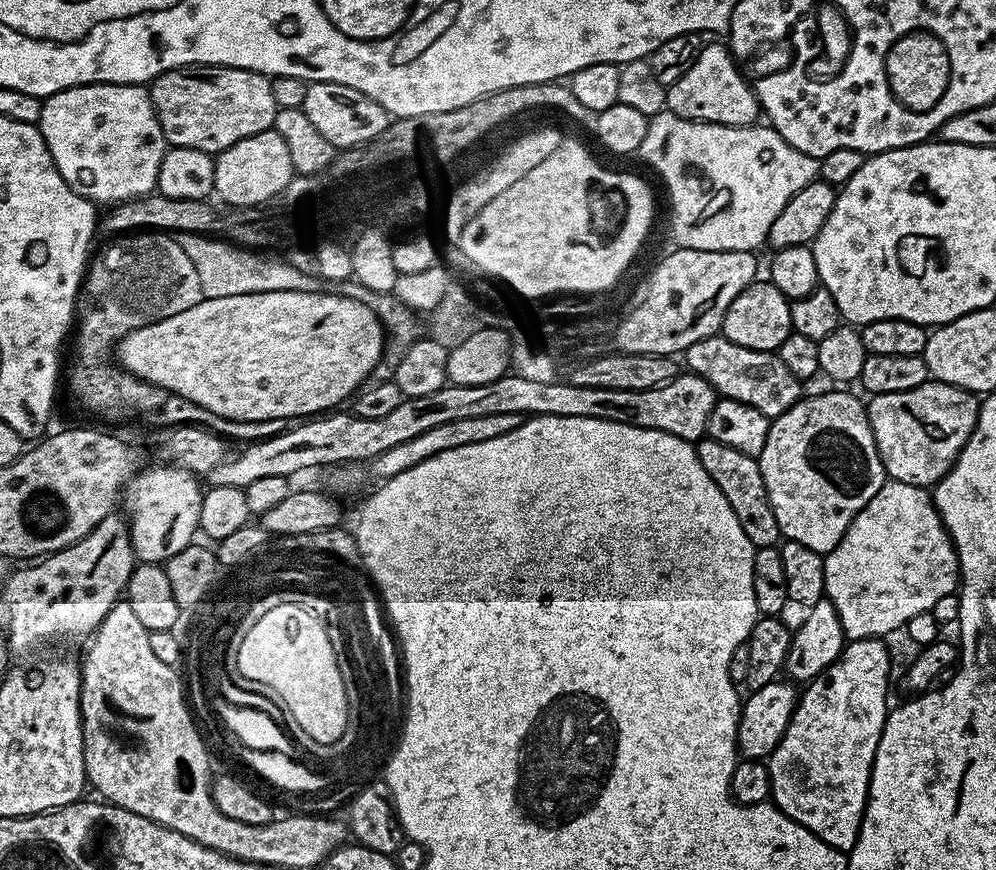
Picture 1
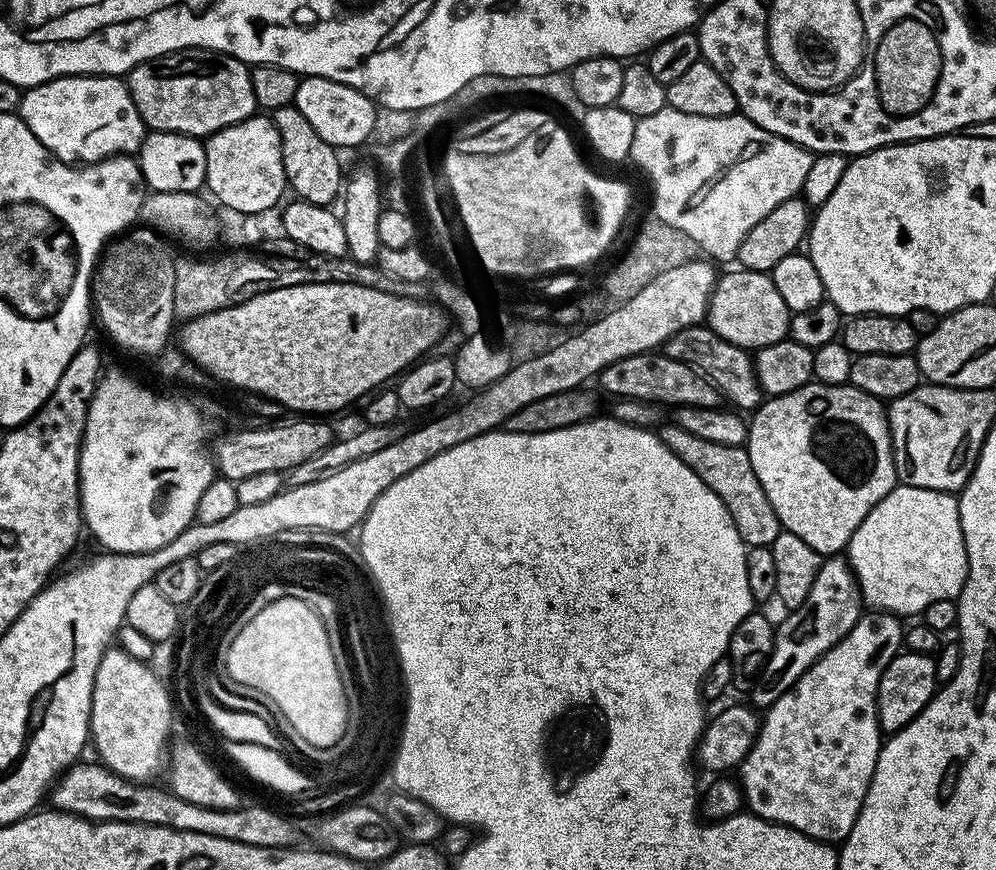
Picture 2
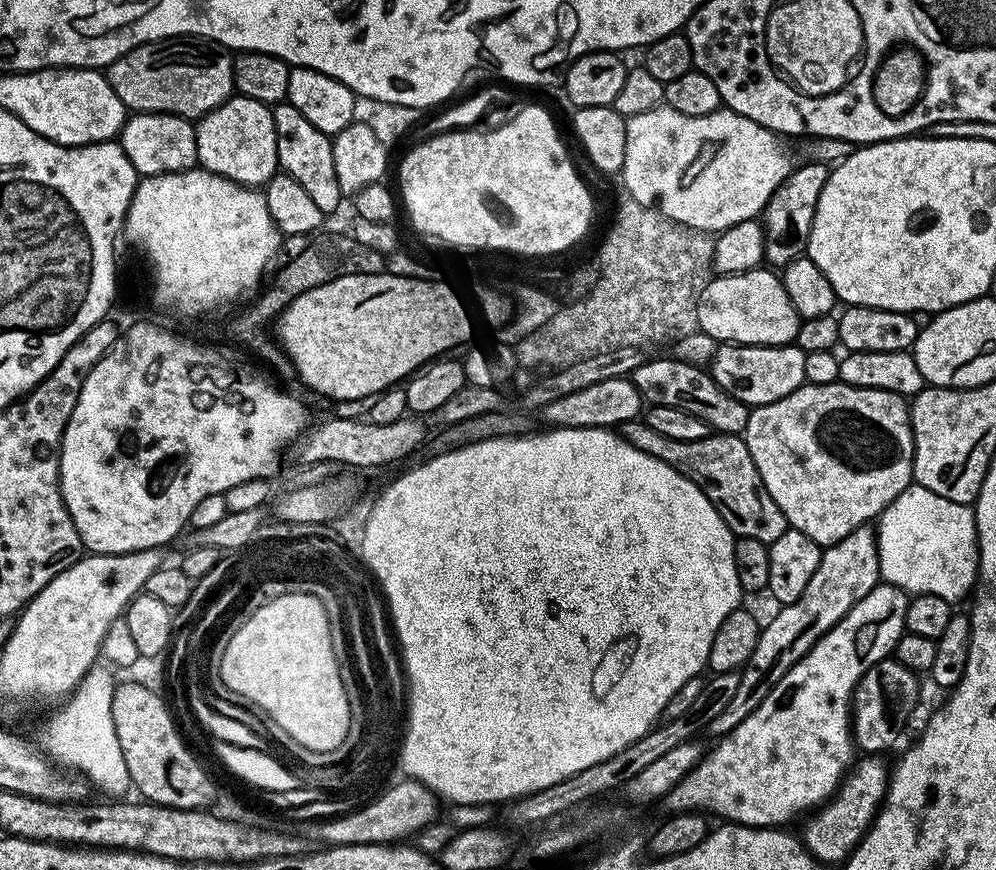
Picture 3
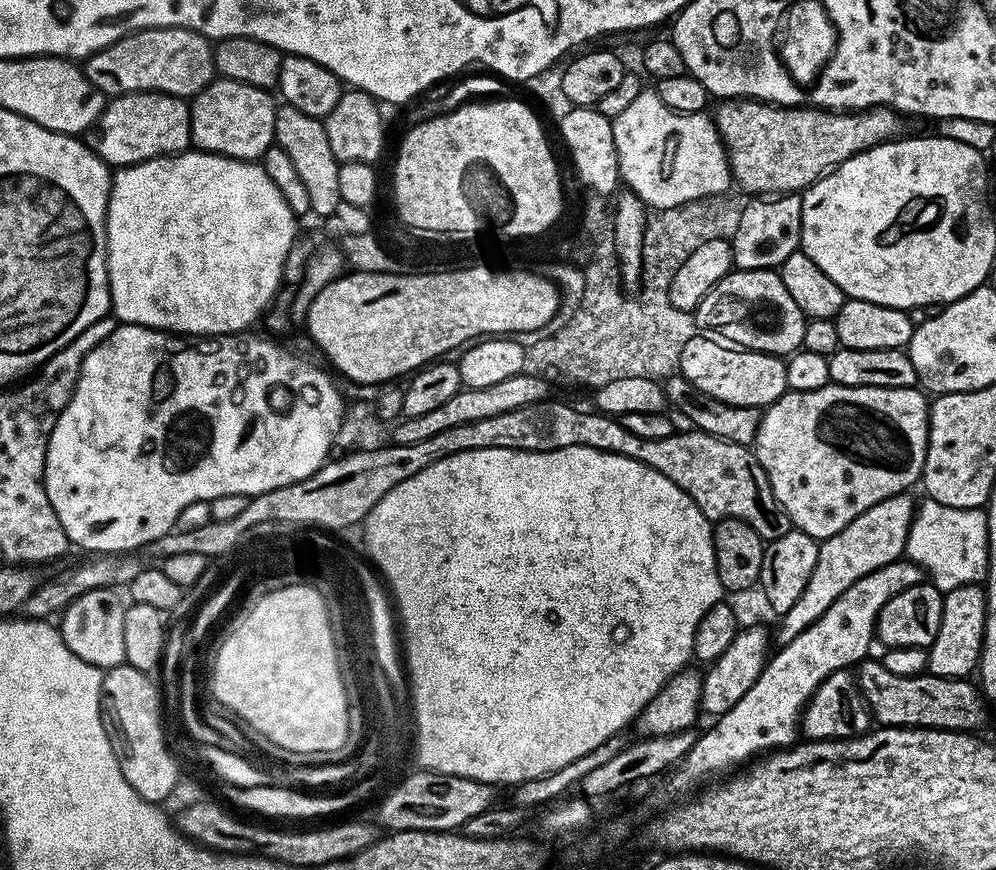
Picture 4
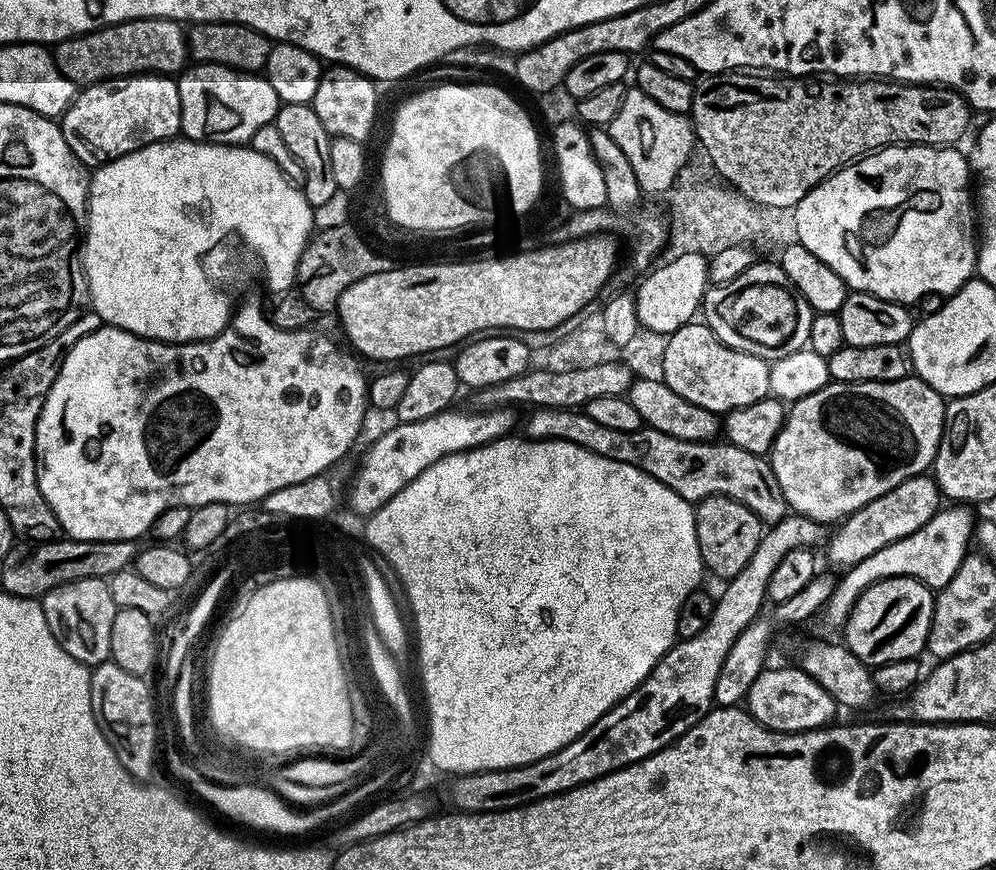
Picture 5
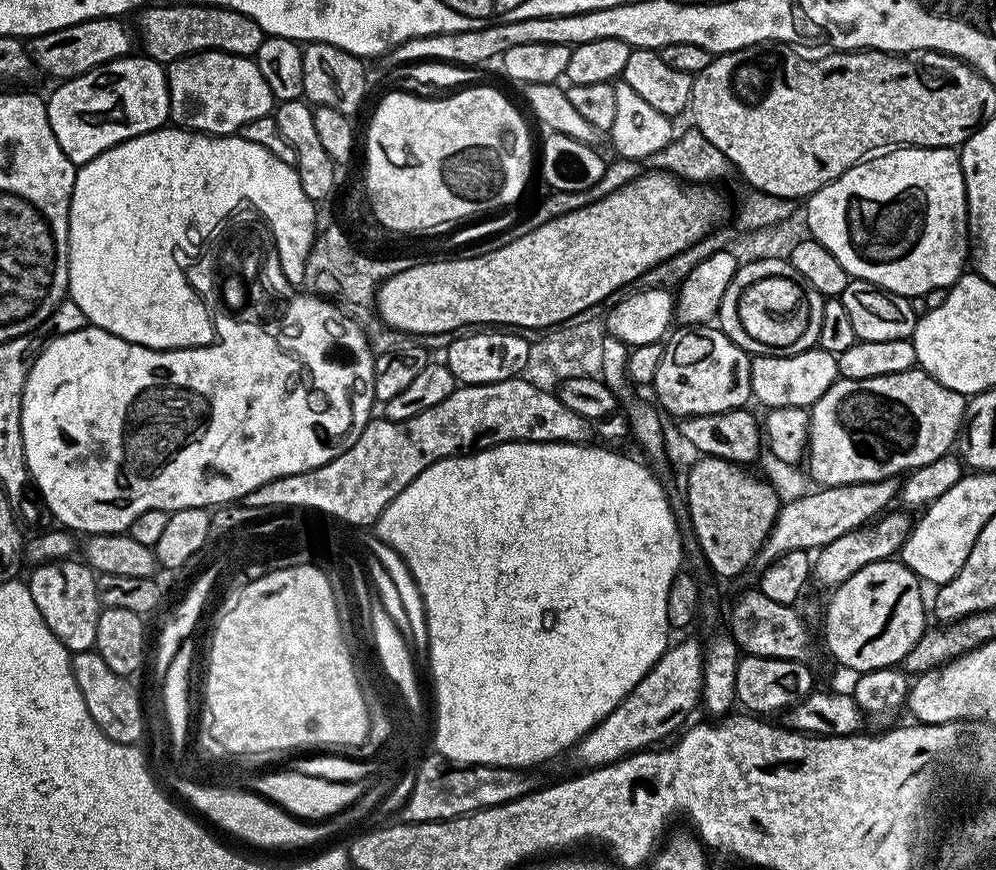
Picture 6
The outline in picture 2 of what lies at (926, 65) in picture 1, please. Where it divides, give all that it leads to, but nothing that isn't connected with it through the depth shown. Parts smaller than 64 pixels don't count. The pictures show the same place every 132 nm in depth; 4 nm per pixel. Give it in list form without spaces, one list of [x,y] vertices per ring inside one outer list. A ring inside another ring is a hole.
[[[916,19],[899,20],[874,46],[873,83],[883,109],[891,116],[906,117],[922,110],[932,100],[941,76],[943,56],[940,42],[925,23]]]

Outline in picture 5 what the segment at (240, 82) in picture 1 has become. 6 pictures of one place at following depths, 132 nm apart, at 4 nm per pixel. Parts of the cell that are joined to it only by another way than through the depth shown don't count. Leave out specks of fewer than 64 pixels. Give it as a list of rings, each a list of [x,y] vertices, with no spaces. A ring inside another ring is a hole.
[[[157,16],[107,24],[105,28],[71,36],[55,45],[51,54],[58,70],[62,70],[70,83],[77,86],[137,74],[175,77],[184,71],[190,60],[185,25],[179,20],[167,20]]]

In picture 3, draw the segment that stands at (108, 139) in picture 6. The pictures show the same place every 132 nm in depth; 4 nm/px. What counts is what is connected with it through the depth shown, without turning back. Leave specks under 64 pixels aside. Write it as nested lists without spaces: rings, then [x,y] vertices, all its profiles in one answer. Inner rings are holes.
[[[137,112],[129,115],[122,126],[118,142],[126,158],[130,158],[130,166],[134,166],[141,177],[160,176],[163,172],[185,172],[198,164],[196,126],[185,116],[161,112]]]

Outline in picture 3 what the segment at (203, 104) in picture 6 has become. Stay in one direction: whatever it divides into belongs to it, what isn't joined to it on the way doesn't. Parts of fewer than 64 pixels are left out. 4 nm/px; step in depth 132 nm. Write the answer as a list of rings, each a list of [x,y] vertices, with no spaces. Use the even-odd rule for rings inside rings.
[[[234,94],[222,106],[210,110],[195,121],[199,167],[222,178],[259,189],[278,171],[278,142],[274,134],[274,118],[269,105],[249,96]]]

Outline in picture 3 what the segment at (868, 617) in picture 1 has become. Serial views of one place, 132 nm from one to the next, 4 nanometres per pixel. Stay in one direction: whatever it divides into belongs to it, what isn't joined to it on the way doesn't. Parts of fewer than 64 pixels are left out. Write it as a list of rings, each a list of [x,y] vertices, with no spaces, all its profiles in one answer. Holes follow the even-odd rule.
[[[913,482],[880,513],[874,531],[878,546],[880,579],[883,583],[898,586],[909,594],[946,598],[953,606],[959,605],[959,600],[969,599],[980,570],[976,513],[969,505],[950,502],[950,498],[942,498],[942,494],[934,494],[934,490],[926,490],[926,486]]]

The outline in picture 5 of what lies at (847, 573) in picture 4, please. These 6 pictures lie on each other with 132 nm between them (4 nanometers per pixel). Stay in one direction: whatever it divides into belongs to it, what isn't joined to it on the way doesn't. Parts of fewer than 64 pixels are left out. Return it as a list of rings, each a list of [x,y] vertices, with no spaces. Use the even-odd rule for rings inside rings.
[[[921,474],[906,478],[906,482],[882,494],[882,498],[874,498],[874,502],[852,513],[835,529],[837,532],[831,533],[826,544],[828,560],[837,564],[840,570],[853,568],[855,564],[862,562],[862,558],[870,558],[870,554],[882,550],[882,546],[890,546],[890,542],[898,542],[898,538],[906,538],[914,534],[914,530],[926,526],[926,522],[930,522],[930,518],[934,518],[941,507],[940,488],[931,475]]]

